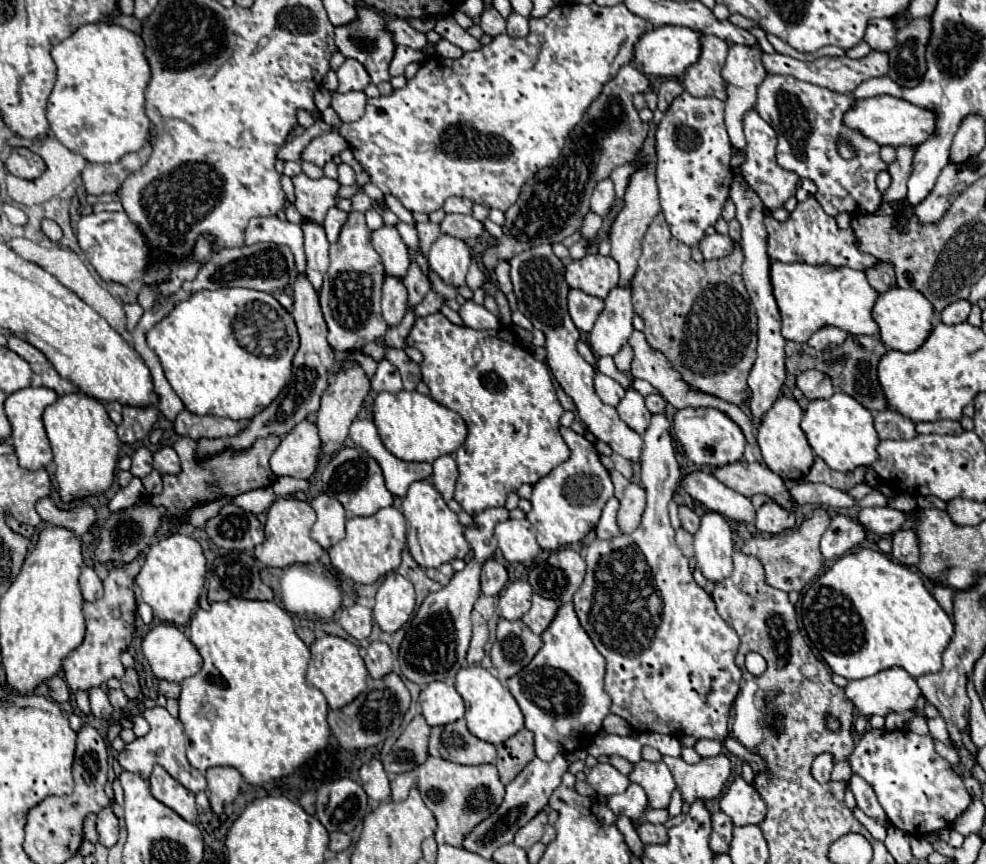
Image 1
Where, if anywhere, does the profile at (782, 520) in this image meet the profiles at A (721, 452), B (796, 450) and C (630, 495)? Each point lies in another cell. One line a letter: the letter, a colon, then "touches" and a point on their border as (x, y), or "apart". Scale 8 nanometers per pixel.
A: apart
B: apart
C: apart

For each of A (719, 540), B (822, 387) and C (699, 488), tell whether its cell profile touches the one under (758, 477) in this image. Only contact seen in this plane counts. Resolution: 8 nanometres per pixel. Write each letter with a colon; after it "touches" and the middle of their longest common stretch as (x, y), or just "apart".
A: apart
B: apart
C: touches (731, 488)

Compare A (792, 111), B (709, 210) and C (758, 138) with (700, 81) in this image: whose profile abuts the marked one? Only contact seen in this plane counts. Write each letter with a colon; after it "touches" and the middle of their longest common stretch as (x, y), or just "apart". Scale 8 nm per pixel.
A: apart
B: touches (704, 96)
C: apart

